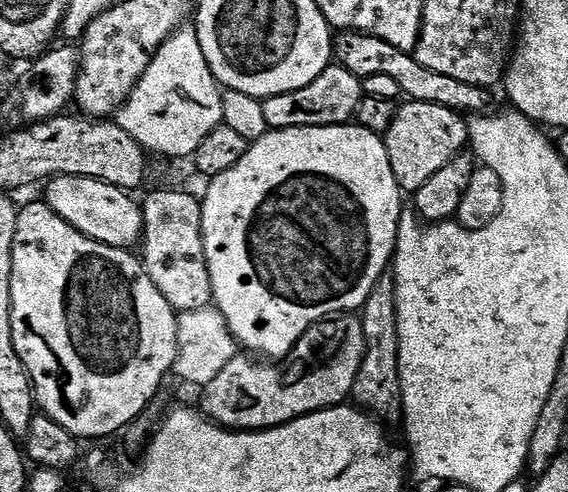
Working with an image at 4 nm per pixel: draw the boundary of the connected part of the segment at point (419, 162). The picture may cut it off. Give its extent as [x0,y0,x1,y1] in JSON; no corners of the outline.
[385,101,468,192]

